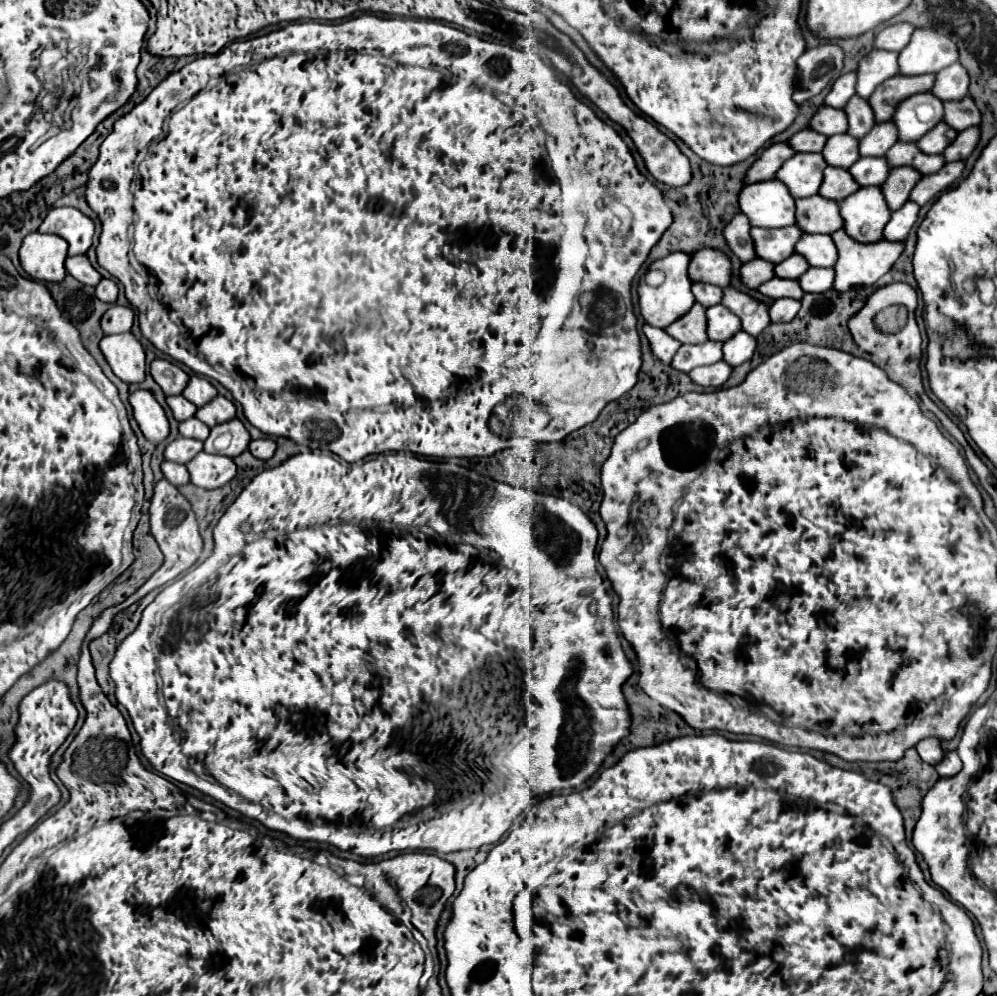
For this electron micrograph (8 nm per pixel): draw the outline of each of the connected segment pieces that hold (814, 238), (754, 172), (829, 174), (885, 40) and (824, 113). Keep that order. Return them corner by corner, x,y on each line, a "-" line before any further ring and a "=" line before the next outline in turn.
802,235
794,247
810,267
832,267
836,263
836,245
830,235
=
776,143
776,145
770,145
768,149
764,149
764,153
752,163
752,167
746,171
746,177
744,177
744,185
750,185
750,183
758,183
758,181
768,181
776,175
776,171
782,167
782,163
786,159
790,159
794,153
792,153
792,147
788,147
788,143
=
826,167
824,181
822,181
822,187
820,187
820,195
824,199
842,201
858,189
860,187
856,187
856,183
852,183
852,177
848,175
848,171
840,171
838,167
=
898,23
892,27
884,27
876,39
874,39
874,49
884,49
884,51
902,51
912,35
914,27
908,27
908,23
=
824,105
816,111
816,115
810,121
810,129
826,137
846,133
846,127
848,127
848,121
844,119
844,111
834,111
832,107
824,107

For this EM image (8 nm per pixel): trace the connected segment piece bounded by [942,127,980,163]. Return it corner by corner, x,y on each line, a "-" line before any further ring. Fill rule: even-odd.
970,127
970,129
964,129
962,133
958,133
958,137
942,151
944,163
952,163
952,161
966,159
974,151
976,139
980,139
978,127

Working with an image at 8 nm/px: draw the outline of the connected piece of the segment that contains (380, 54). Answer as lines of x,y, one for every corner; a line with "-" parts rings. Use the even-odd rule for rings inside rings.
365,12
365,13
362,13
362,14
361,14
361,15
360,15
360,16
358,16
358,17
352,17
352,19
346,19
346,21
340,21
340,22
337,22
337,23
318,23
318,21
302,21
302,23
300,23
300,22
291,22
291,23
289,23
289,24
288,24
288,25
286,25
286,27
282,27
282,29
278,29
278,31
272,31
272,33
268,33
268,35
260,35
260,37
252,37
252,39
246,39
246,41
234,41
234,43
230,43
230,45
228,45
228,47
226,47
226,49
222,49
222,51
220,51
220,53
216,53
216,55
204,55
204,57
200,57
200,59
196,59
196,61
192,61
192,63
188,63
188,65
186,65
186,67
182,67
182,69
180,69
180,71
176,71
176,73
172,73
172,75
168,75
168,77
166,77
166,79
164,79
164,81
162,81
162,83
160,83
160,85
158,85
158,87
156,87
156,89
154,89
154,91
152,91
152,93
150,93
150,95
148,95
148,97
146,97
146,99
144,99
144,101
142,101
142,103
140,103
140,105
136,105
136,107
134,107
134,109
132,109
132,111
130,111
130,113
126,113
126,115
124,115
124,117
120,117
120,119
118,119
118,121
116,121
116,123
114,123
114,129
112,129
112,133
110,133
110,135
108,135
108,137
106,137
106,139
104,139
104,141
102,141
102,145
100,145
100,157
98,157
98,161
96,161
96,165
94,165
94,167
92,167
92,169
90,169
90,173
88,173
88,177
90,177
90,179
88,179
88,185
86,185
86,203
88,203
88,207
90,207
90,209
92,209
92,211
94,211
94,213
96,213
96,215
98,215
98,219
100,219
100,221
102,221
102,235
100,235
100,243
98,243
98,247
96,247
96,257
98,257
98,265
100,265
100,267
104,267
104,269
106,269
106,271
108,271
108,273
112,273
112,275
114,275
114,277
116,277
116,279
118,279
118,281
120,281
120,283
122,283
122,285
124,285
124,293
126,293
126,299
128,299
128,301
130,301
130,305
132,305
132,309
134,309
134,311
136,311
136,313
138,313
138,323
140,323
140,329
142,329
142,333
144,333
144,337
146,337
146,339
148,339
148,341
150,341
150,343
152,343
152,345
154,345
154,347
156,347
156,349
158,349
158,351
162,351
162,353
166,353
166,355
170,355
170,357
172,357
172,359
174,359
174,361
178,361
178,363
184,363
184,365
186,365
186,367
190,367
190,369
192,369
192,371
194,371
194,373
200,373
200,375
206,375
206,377
212,377
212,379
216,379
216,381
218,381
218,383
220,383
220,385
224,385
224,387
226,387
226,389
228,389
228,391
230,391
230,393
232,393
232,395
234,395
234,399
236,399
236,401
240,401
240,405
242,405
242,407
244,407
244,415
246,415
246,419
248,419
248,421
250,421
250,423
252,423
252,425
254,425
254,427
256,427
256,429
260,429
260,431
262,431
262,433
266,433
266,435
276,435
276,437
288,437
288,439
292,439
292,441
294,441
294,443
298,443
298,445
308,445
308,447
310,447
310,449
320,449
320,451
330,451
330,453
334,453
334,455
338,455
338,457
340,457
340,459
344,459
344,461
348,461
348,463
354,463
354,461
360,461
360,459
364,459
364,457
366,457
366,455
374,455
374,453
386,453
386,451
410,451
410,453
416,453
416,455
426,455
426,457
488,457
488,455
494,455
494,453
496,453
496,452
498,452
498,451
504,451
504,450
506,450
506,449
510,449
510,448
517,448
517,446
518,446
518,472
513,472
513,479
515,479
515,478
516,478
516,480
521,480
521,487
522,487
522,489
528,489
528,491
534,491
534,488
533,488
533,489
532,489
532,488
527,488
527,487
526,487
526,482
531,482
531,481
532,481
532,480
534,480
534,481
536,481
536,479
534,479
534,477
536,477
536,475
535,475
535,473
534,473
534,476
531,476
531,475
532,475
532,468
533,468
533,469
534,469
534,467
536,467
536,465
524,465
524,464
525,464
525,461
530,461
530,457
525,457
525,454
524,454
524,445
525,445
525,441
531,441
531,442
537,442
537,443
551,443
551,442
555,442
555,441
562,441
562,440
564,440
564,437
566,437
566,435
568,435
568,433
572,433
572,431
576,431
576,429
580,429
580,427
584,427
584,425
588,425
588,423
592,423
592,421
594,421
594,419
596,419
596,417
598,417
598,415
600,415
600,411
602,411
602,409
604,409
604,407
606,407
606,403
610,403
610,401
614,401
614,399
618,399
618,397
622,397
622,395
624,395
624,393
628,393
628,391
630,391
630,389
632,389
632,387
634,387
634,385
636,385
636,379
638,379
638,371
640,371
640,337
638,337
638,331
636,331
636,317
634,317
634,311
632,311
632,299
630,299
630,295
628,295
628,293
630,293
630,285
632,285
632,279
634,279
634,275
636,275
636,273
638,273
638,269
640,269
640,267
642,267
642,263
644,263
644,261
646,261
646,257
648,257
648,253
650,253
650,249
652,249
652,247
654,247
654,245
656,245
656,243
658,243
658,241
660,241
660,237
662,237
662,233
664,233
664,231
666,231
666,229
668,229
668,227
670,227
670,223
672,223
672,215
670,215
670,209
668,209
668,207
666,207
666,201
664,201
664,195
662,195
662,191
660,191
660,189
658,189
658,187
656,187
656,185
654,185
654,183
652,183
652,181
648,181
648,178
646,178
646,177
644,177
644,175
642,175
642,173
640,173
640,171
638,171
638,167
636,167
636,161
634,161
634,157
632,157
632,151
630,151
630,149
628,149
628,145
626,145
626,143
624,143
624,139
622,139
622,137
620,137
620,135
618,135
618,133
616,133
616,129
614,129
614,127
610,127
610,125
606,125
606,123
604,123
604,121
602,121
602,119
598,119
598,115
596,115
596,113
594,113
594,111
592,111
592,109
590,109
590,107
588,107
588,105
586,105
586,103
582,103
582,101
580,101
580,99
576,99
576,97
574,97
574,93
572,93
572,91
570,91
570,87
568,87
568,85
566,85
566,83
564,83
564,81
560,81
560,79
558,79
558,75
556,75
556,73
554,73
554,69
552,69
552,67
550,67
550,65
546,65
546,63
544,63
544,61
542,61
542,59
540,59
540,57
538,57
538,55
534,55
534,53
526,53
526,51
520,51
520,49
514,49
514,47
508,47
508,45
502,45
502,43
494,43
494,41
484,41
484,39
480,39
480,37
476,37
476,35
470,35
470,33
464,33
464,31
458,31
458,29
452,29
452,27
448,27
448,25
444,25
444,22
441,22
441,21
438,21
438,20
430,20
430,19
417,19
417,18
409,18
409,17
407,17
407,18
403,18
403,17
381,17
381,16
380,16
380,15
378,15
378,14
375,14
375,13
372,13
372,12
-
146,145
148,145
148,153
146,153
146,157
144,157
144,161
142,161
142,163
140,163
140,167
138,167
138,181
136,181
136,185
134,185
134,191
132,191
132,192
131,192
131,187
130,187
130,185
131,185
131,183
132,183
132,178
133,178
133,176
134,176
134,173
135,173
135,171
134,171
134,167
132,167
132,165
134,165
134,161
136,161
136,158
137,158
137,155
138,155
138,151
140,151
140,149
142,149
142,147
146,147
-
566,211
572,211
572,217
574,217
574,215
576,215
576,213
578,213
578,215
582,215
582,217
586,217
586,225
584,225
584,230
585,230
585,231
582,231
582,239
584,239
584,243
586,243
586,259
584,259
584,263
578,263
578,265
576,265
576,263
574,263
574,265
572,265
572,263
570,263
570,265
568,265
568,263
556,263
556,261
558,261
558,257
556,257
556,251
558,251
558,245
560,245
560,239
562,239
562,235
564,235
564,225
562,225
562,221
564,221
564,213
566,213
-
133,223
134,223
134,247
132,247
132,238
131,238
131,237
130,237
130,235
129,235
129,234
130,234
130,228
131,228
131,226
132,226
132,225
133,225
-
130,247
132,247
132,251
134,251
134,257
136,257
136,261
138,261
138,263
140,263
140,265
142,265
142,267
144,267
144,269
146,269
146,273
148,273
148,287
146,287
146,279
142,279
142,277
140,277
140,275
138,275
138,273
136,273
136,271
132,271
132,267
128,267
128,251
130,251
-
552,251
554,251
554,256
555,256
555,257
552,257
552,264
555,264
555,265
552,265
552,268
553,268
553,272
558,272
558,273
554,273
554,274
553,274
553,279
554,279
554,280
556,280
556,281
552,281
552,283
550,283
550,287
548,287
548,288
552,288
552,289
548,289
548,295
546,295
546,303
548,303
548,307
550,307
550,309
548,309
548,313
546,313
546,327
544,327
544,329
540,329
540,325
542,325
542,315
540,315
540,309
544,309
544,291
542,291
542,289
544,289
544,287
546,287
546,281
544,281
544,279
546,279
546,273
548,273
548,271
546,271
546,269
548,269
548,265
550,265
550,255
552,255
-
586,261
588,261
588,277
590,277
590,291
598,291
598,289
600,289
600,291
616,291
616,293
622,293
622,295
610,295
610,293
608,293
608,297
612,297
612,303
610,303
610,301
606,301
606,311
604,311
604,317
606,317
606,319
604,319
604,323
602,323
602,321
598,321
598,323
594,323
594,321
592,321
592,319
590,319
590,317
588,317
588,315
584,315
584,313
582,313
582,309
581,309
581,306
580,306
580,305
579,305
579,298
577,298
577,297
579,297
579,296
580,296
580,295
581,295
581,293
584,293
584,292
586,292
586,291
580,291
580,289
582,289
582,279
584,279
584,275
586,275
586,269
584,269
584,265
586,265
-
538,331
540,331
540,341
538,341
538,343
536,343
536,351
538,351
538,355
534,355
534,351
532,351
532,345
534,345
534,341
536,341
536,339
538,339
-
508,395
522,395
522,397
526,397
526,399
534,399
534,403
536,403
536,405
530,405
530,407
528,407
528,415
526,415
526,417
528,417
528,419
526,419
526,423
524,423
524,425
526,425
526,431
524,431
524,435
518,435
518,437
510,437
510,439
502,439
502,437
498,437
498,435
492,435
492,431
490,431
490,429
488,429
488,417
490,417
490,415
492,415
492,409
494,409
494,407
496,407
496,405
498,405
498,403
502,403
502,401
504,401
504,399
506,399
506,397
508,397
-
386,405
390,405
390,413
388,413
388,411
386,411
386,409
384,409
384,407
386,407

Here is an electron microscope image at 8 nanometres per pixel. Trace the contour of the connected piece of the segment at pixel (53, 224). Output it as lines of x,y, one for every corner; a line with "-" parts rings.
58,207
46,215
38,231
62,237
70,245
70,255
78,255
86,253
88,247
92,245
94,223
74,207

